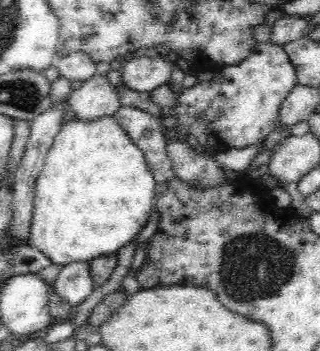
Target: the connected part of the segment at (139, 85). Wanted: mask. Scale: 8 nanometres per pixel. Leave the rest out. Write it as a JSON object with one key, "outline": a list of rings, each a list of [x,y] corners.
{"outline":[[[135,57],[122,63],[122,84],[135,92],[151,92],[162,84],[169,83],[170,74],[176,64],[158,57]]]}

